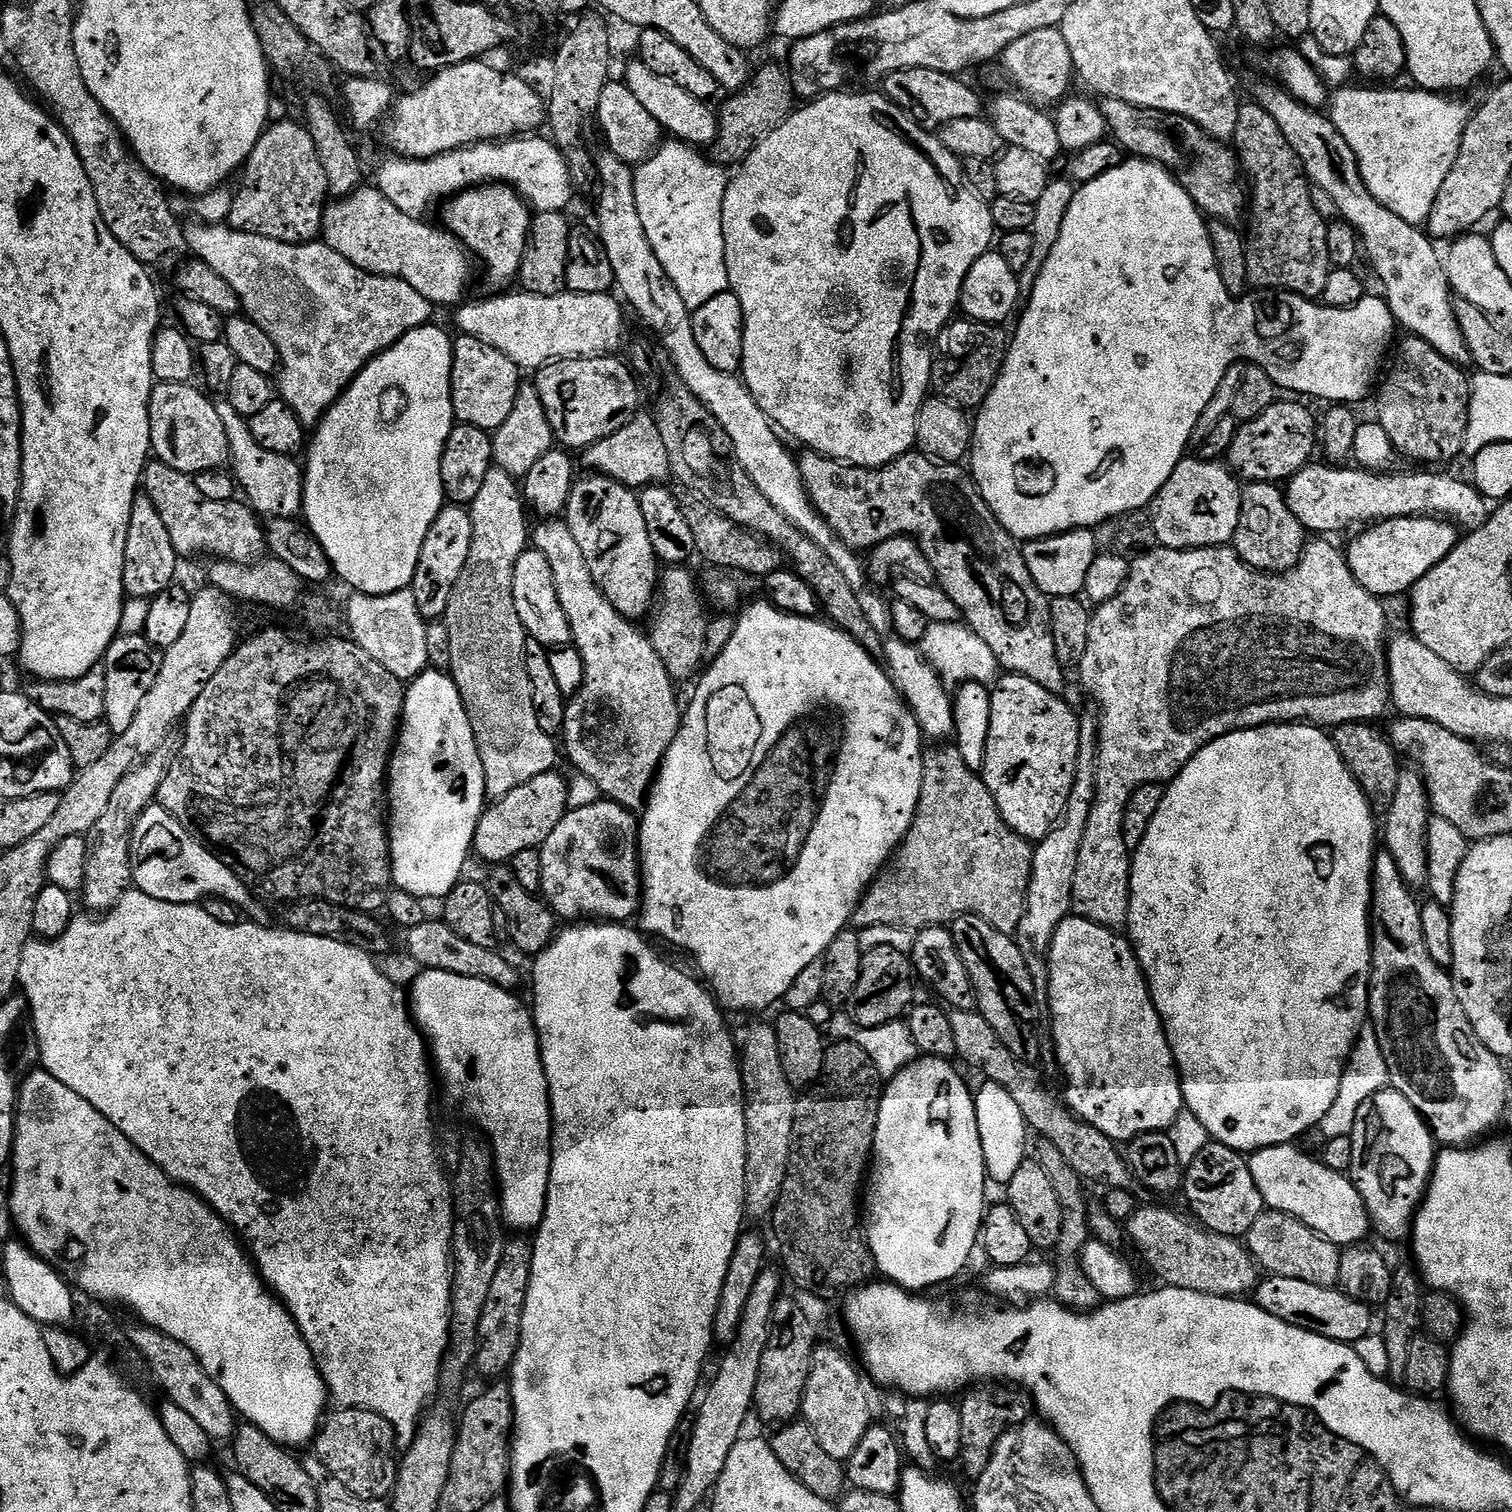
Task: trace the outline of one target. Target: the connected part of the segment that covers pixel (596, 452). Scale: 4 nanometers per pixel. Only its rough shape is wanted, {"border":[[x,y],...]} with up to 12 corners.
{"border":[[655,415],[583,449],[589,473],[633,490],[669,479]]}

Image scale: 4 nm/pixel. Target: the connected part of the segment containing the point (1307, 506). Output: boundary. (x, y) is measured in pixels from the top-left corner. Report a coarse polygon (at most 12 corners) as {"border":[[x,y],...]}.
{"border":[[1309,462],[1286,484],[1312,534],[1403,516],[1481,528],[1489,501],[1448,470]]}

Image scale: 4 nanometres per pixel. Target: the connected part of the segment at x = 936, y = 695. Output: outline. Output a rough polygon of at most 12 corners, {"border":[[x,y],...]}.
{"border":[[899,638],[882,656],[921,733],[947,741],[953,697],[919,647]]}

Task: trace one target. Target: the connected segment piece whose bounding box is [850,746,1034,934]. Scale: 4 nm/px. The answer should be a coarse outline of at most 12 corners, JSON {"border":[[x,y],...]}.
{"border":[[955,746],[850,924],[1015,933],[1034,848]]}

